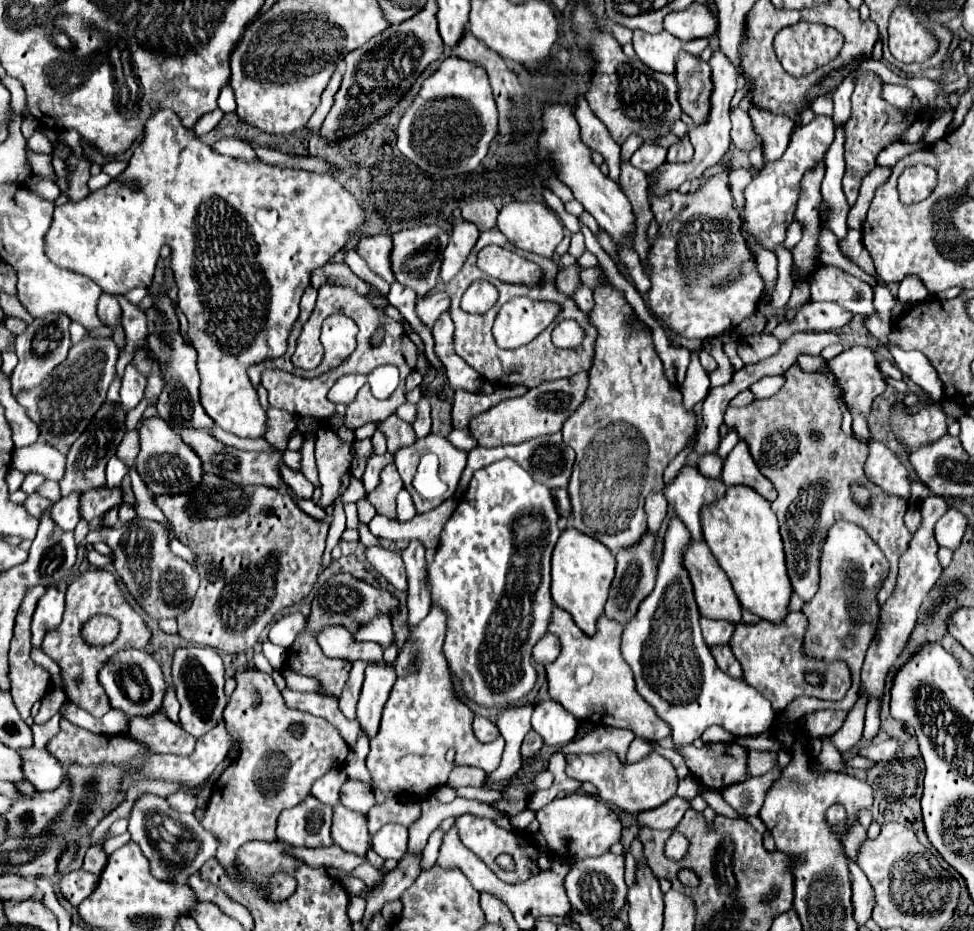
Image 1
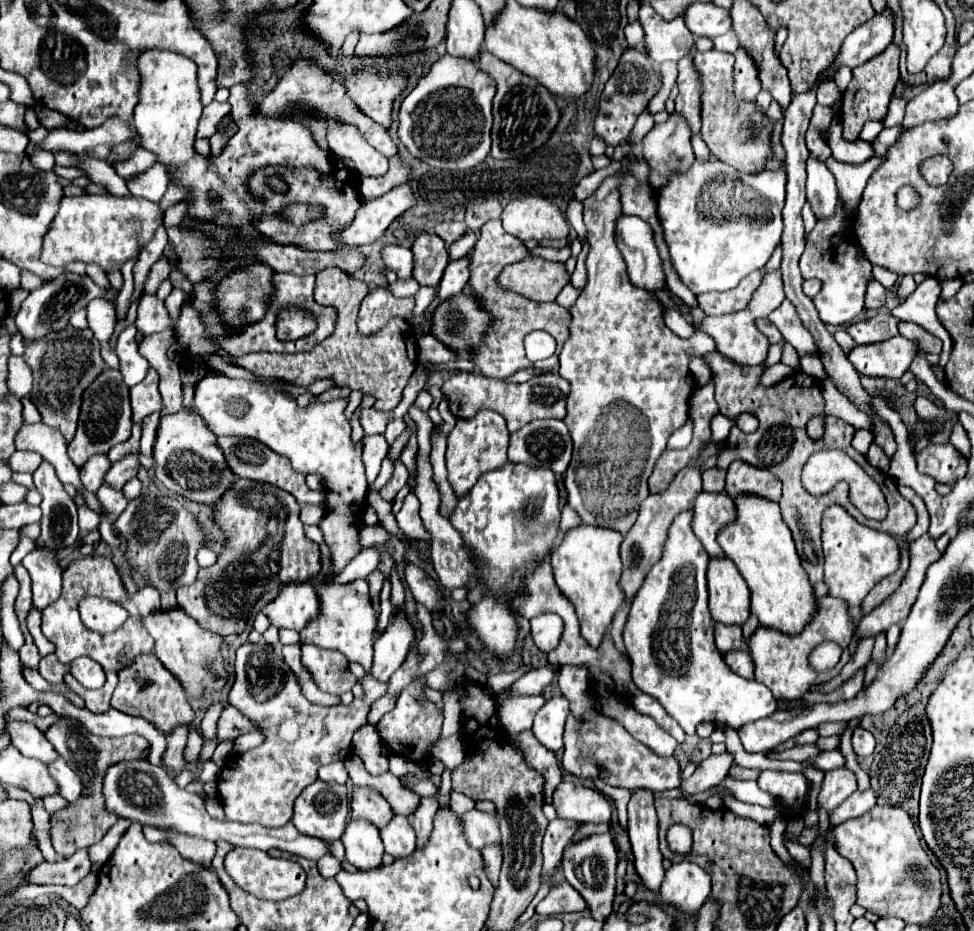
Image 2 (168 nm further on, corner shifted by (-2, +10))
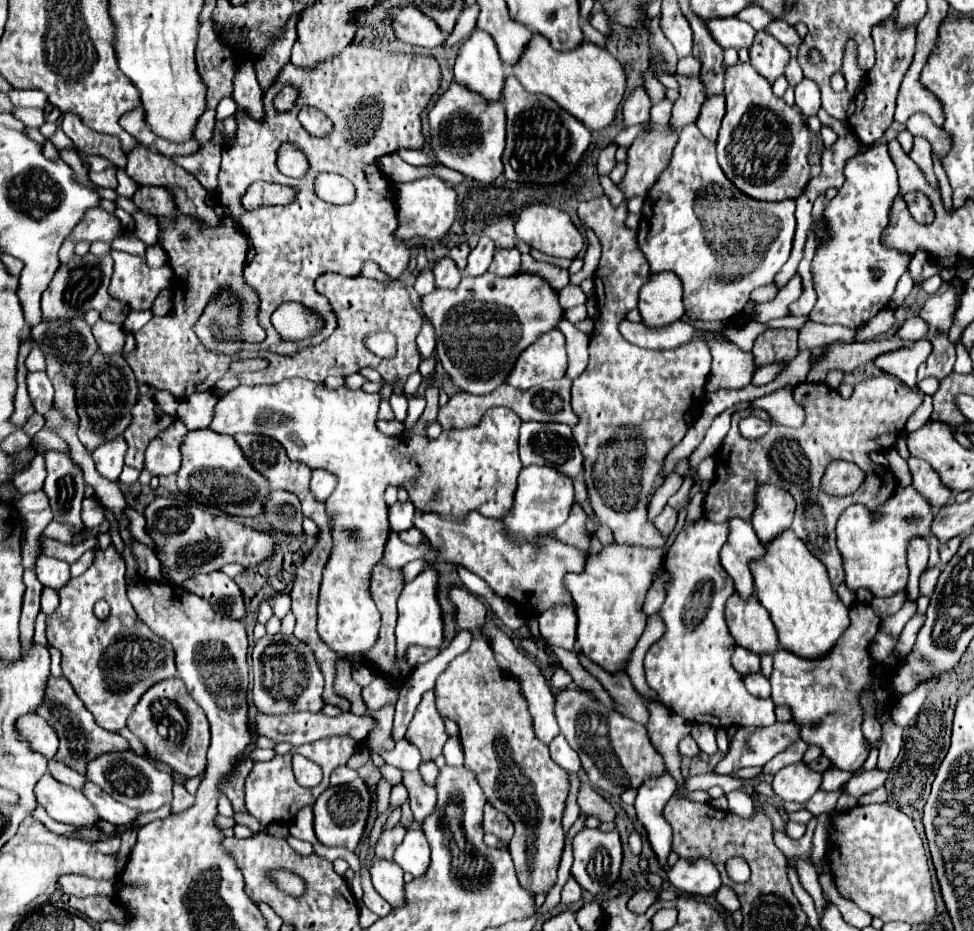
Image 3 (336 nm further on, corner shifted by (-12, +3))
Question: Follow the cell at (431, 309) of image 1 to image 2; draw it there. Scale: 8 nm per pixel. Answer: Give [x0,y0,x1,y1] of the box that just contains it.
[437,258,469,302]

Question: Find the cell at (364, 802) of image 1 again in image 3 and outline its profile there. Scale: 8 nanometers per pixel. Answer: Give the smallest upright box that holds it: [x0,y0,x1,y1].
[375,823,407,861]

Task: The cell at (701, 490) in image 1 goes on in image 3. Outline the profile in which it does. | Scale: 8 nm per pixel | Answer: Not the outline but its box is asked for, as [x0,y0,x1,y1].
[721,519,765,599]

